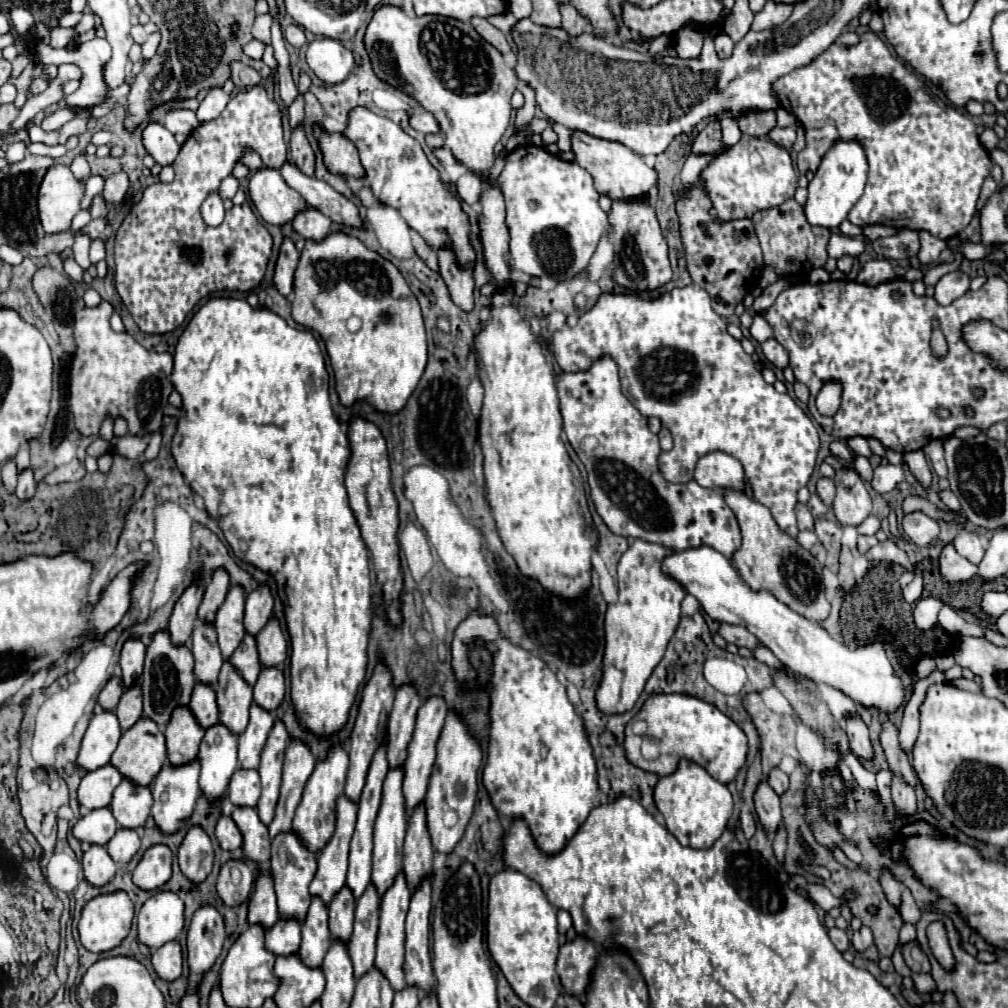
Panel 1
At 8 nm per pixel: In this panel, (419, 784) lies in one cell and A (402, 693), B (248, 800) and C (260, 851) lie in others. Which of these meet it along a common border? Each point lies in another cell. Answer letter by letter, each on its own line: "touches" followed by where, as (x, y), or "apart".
A: touches (413, 734)
B: apart
C: apart

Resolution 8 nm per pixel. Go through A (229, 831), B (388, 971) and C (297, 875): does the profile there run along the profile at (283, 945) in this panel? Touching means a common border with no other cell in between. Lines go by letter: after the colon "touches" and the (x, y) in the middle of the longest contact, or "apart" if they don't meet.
A: apart
B: apart
C: touches (290, 919)

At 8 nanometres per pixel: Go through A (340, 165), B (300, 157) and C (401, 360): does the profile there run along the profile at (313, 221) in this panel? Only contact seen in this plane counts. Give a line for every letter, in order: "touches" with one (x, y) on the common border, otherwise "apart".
A: apart
B: apart
C: touches (318, 241)

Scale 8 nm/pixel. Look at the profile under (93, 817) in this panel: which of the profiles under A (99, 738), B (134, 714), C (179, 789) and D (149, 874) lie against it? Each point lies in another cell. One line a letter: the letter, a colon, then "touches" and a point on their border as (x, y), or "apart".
A: apart
B: apart
C: apart
D: apart

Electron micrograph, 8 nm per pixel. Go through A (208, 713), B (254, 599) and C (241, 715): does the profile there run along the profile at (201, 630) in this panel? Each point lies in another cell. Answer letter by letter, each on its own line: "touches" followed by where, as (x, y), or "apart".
A: touches (206, 684)
B: apart
C: touches (219, 674)

